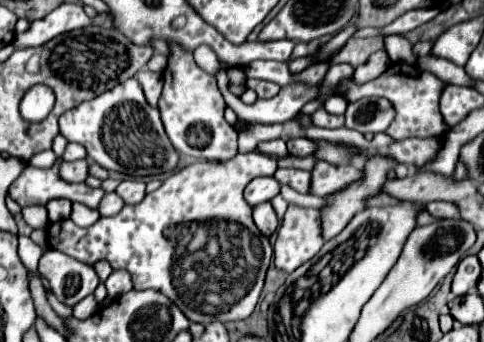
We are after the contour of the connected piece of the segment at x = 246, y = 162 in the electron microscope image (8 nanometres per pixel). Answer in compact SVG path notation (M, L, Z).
M261 153L235 155L225 163L199 161L175 171L163 181L157 191L147 193L139 205L125 205L121 213L117 213L115 217L101 217L89 229L77 227L75 223L71 223L71 219L63 223L51 223L47 229L49 243L53 249L59 249L83 263L95 265L97 261L107 259L113 269L129 271L135 289L163 291L169 299L175 301L179 309L185 311L189 321L207 325L211 321L225 323L247 319L253 313L263 291L265 273L273 257L273 247L269 239L263 237L263 233L255 227L251 217L253 209L243 199L243 189L255 177L273 175L275 169L275 159Z

